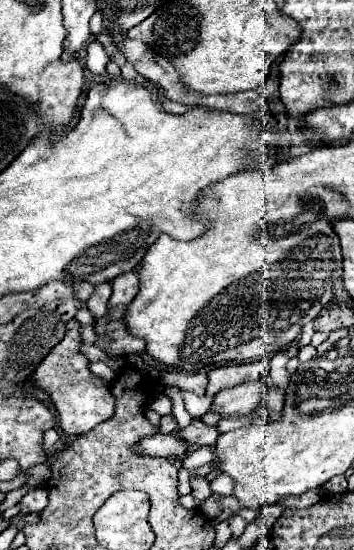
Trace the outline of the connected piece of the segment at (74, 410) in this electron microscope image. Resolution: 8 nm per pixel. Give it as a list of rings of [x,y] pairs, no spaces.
[[[77,320],[69,322],[65,338],[47,354],[47,358],[39,364],[33,378],[37,384],[49,392],[51,400],[55,402],[55,408],[59,412],[59,426],[63,432],[79,436],[89,430],[93,430],[97,424],[109,420],[115,410],[115,398],[107,386],[103,386],[103,380],[91,374],[89,360],[81,354],[81,324]]]

